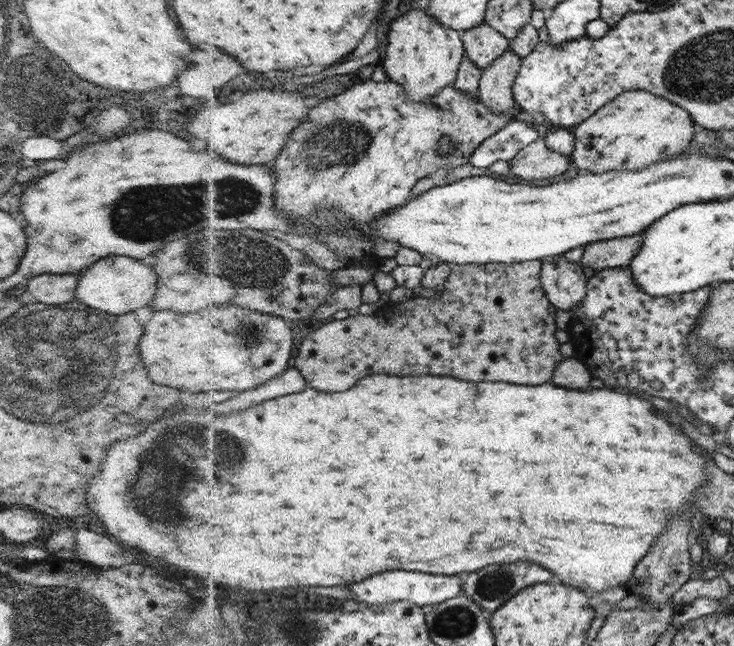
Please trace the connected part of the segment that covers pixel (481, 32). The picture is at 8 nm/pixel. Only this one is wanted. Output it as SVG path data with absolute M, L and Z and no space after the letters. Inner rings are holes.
M486 22L460 33L460 38L465 44L465 56L470 56L480 69L488 69L512 45L511 40Z

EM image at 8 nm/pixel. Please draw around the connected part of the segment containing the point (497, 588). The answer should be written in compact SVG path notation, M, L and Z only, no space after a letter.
M534 562L494 564L464 578L464 595L491 614L500 604L510 600L512 594L516 594L518 590L532 584L548 582L550 578L552 572Z

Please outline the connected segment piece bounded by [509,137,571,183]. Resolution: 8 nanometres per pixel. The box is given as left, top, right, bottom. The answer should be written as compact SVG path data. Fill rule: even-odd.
M538 137L534 142L525 146L509 161L510 170L514 176L530 180L540 180L550 176L558 176L568 170L571 159L550 149L545 137Z

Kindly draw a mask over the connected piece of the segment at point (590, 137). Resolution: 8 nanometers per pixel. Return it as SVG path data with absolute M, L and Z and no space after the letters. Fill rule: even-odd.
M644 90L622 93L598 109L574 130L572 160L576 171L604 173L610 170L633 171L649 167L670 154L692 145L698 125L693 116L677 103Z

